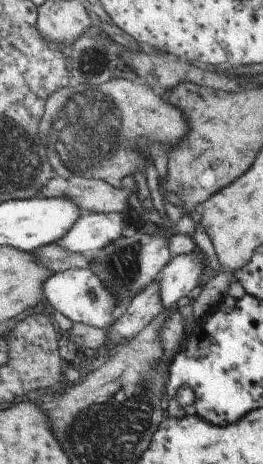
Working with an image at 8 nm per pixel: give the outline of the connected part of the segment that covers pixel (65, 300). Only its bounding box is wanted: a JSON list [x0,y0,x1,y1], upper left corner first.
[43,267,123,329]

